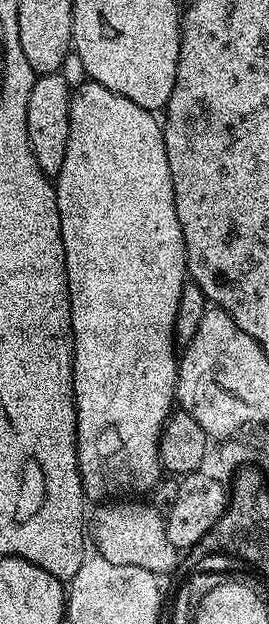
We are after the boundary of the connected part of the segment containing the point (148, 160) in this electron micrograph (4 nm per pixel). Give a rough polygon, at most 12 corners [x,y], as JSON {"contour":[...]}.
{"contour":[[84,81],[55,204],[88,500],[161,478],[187,258],[160,120]]}

